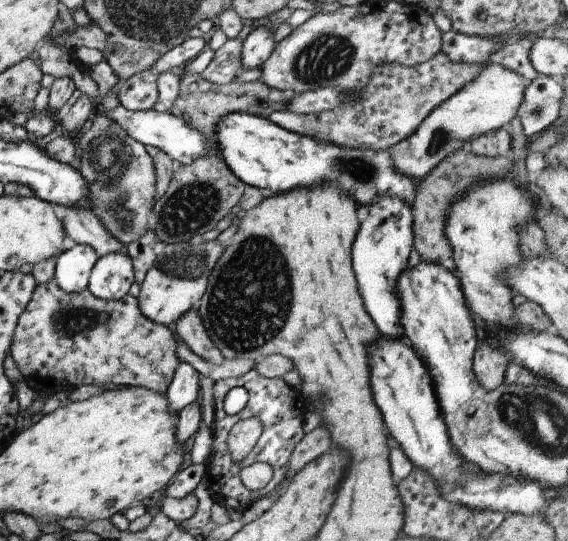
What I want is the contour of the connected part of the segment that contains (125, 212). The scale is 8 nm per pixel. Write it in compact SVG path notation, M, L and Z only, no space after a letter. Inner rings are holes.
M106 111L96 114L90 130L83 130L74 140L80 156L79 170L90 188L91 212L122 244L137 242L151 226L156 196L155 168L145 145L128 136L116 120L106 116Z

